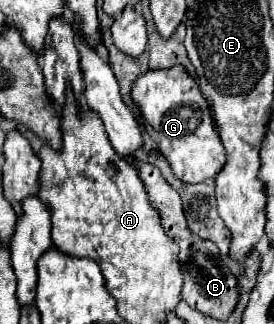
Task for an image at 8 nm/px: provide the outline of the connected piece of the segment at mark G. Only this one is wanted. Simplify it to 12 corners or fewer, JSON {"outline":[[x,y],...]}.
{"outline":[[182,65],[132,85],[144,127],[184,183],[214,179],[224,145]]}

